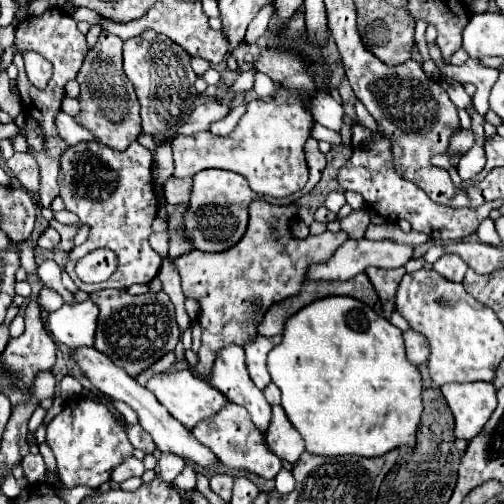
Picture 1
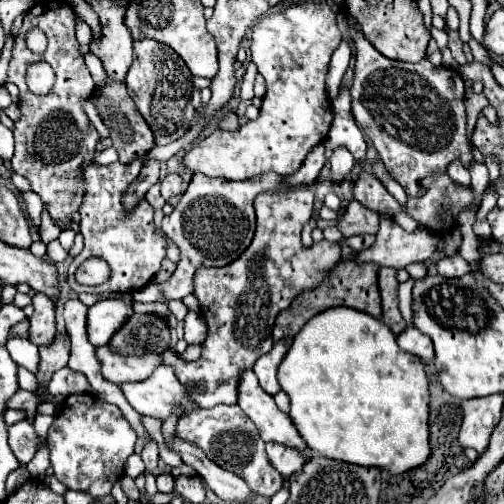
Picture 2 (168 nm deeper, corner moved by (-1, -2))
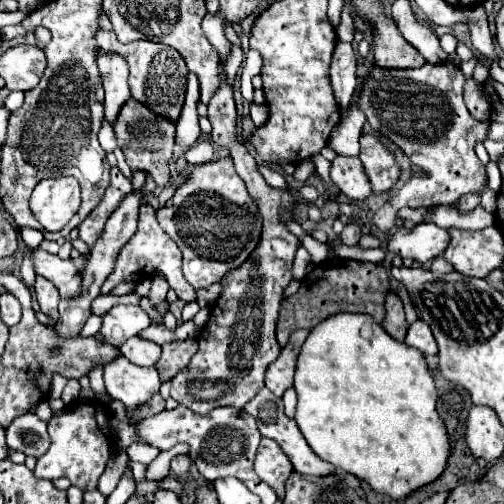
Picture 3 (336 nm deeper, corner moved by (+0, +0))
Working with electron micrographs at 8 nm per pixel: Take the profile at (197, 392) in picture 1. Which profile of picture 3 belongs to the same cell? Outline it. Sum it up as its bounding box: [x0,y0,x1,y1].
[105,356,161,408]

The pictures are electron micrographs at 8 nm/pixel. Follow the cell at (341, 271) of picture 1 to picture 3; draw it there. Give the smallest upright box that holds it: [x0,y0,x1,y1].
[387,222,449,262]

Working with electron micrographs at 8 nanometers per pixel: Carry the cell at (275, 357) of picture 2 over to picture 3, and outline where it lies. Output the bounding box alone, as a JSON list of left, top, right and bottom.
[265,330,309,396]

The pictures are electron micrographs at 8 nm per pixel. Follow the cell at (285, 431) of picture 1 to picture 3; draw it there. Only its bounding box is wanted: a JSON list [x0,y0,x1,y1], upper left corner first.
[255,438,293,496]

